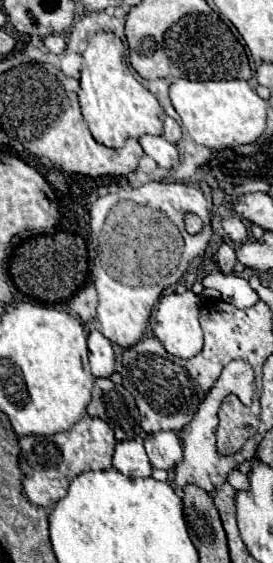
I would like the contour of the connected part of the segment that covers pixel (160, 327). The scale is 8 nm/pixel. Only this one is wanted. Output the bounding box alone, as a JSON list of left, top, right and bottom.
[153,292,203,358]

